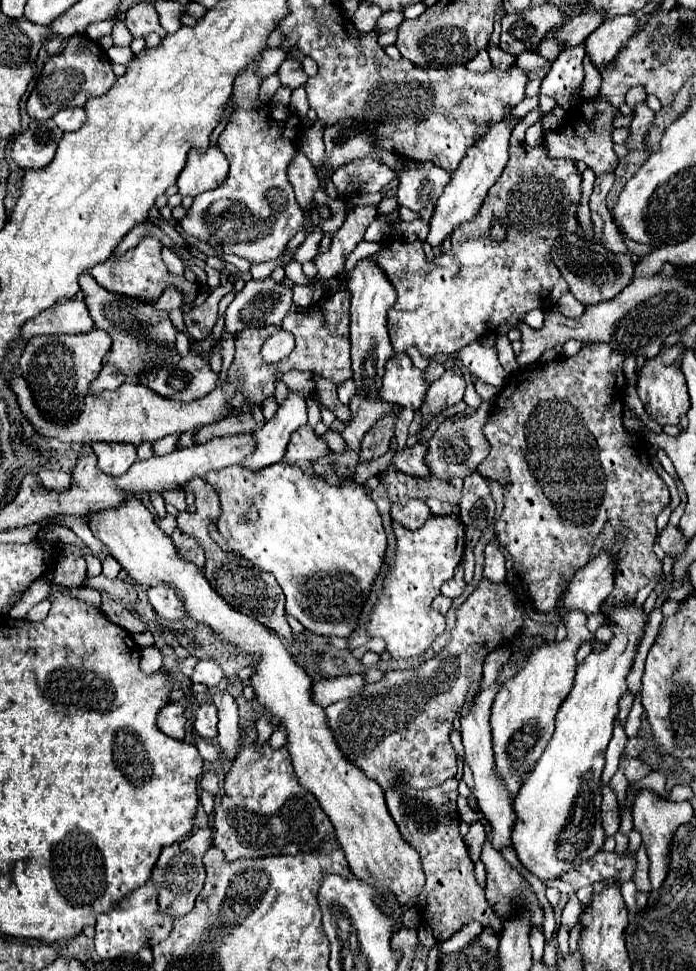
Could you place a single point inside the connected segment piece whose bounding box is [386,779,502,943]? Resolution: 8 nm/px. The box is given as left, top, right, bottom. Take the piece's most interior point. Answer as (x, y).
(428, 820)

